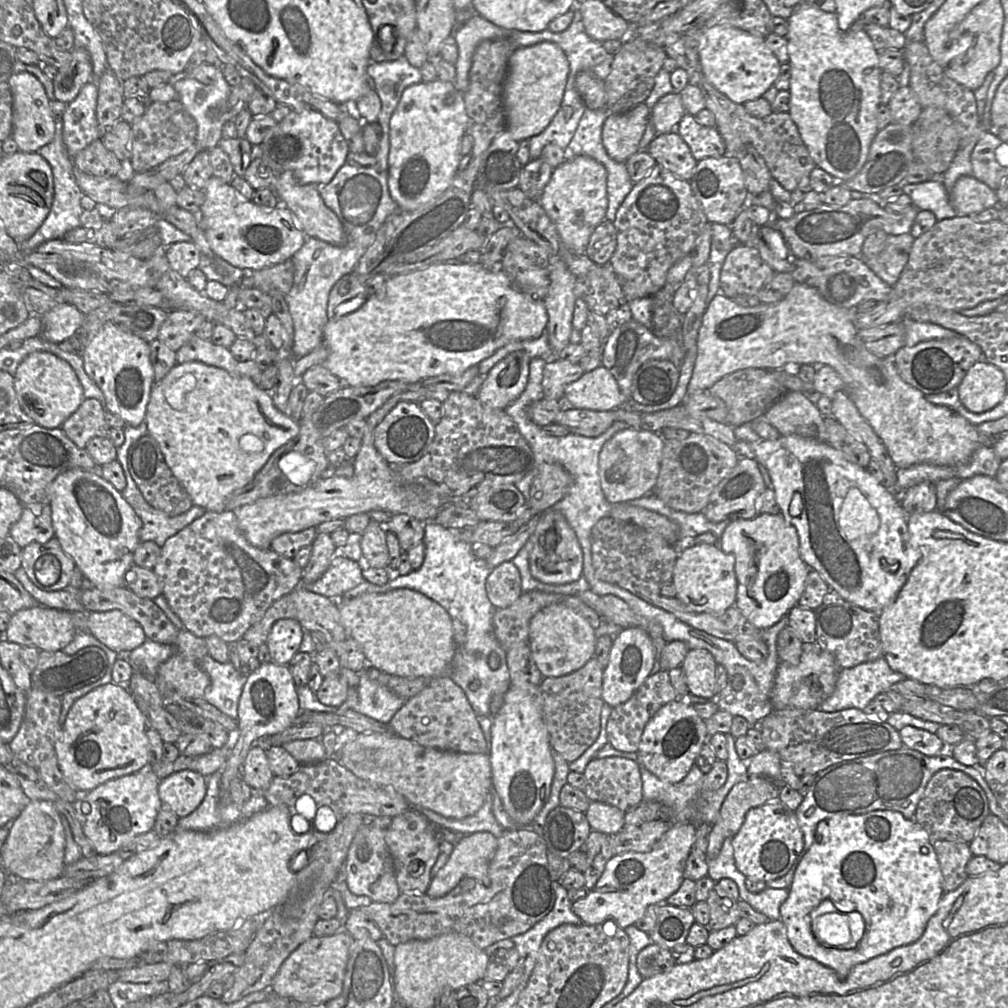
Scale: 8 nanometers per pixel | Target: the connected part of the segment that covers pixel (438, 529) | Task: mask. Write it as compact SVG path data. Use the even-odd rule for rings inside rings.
M434 521L425 522L425 556L421 567L379 586L382 587L382 593L399 588L418 591L442 606L451 619L458 619L466 626L466 641L457 646L447 676L464 691L477 716L489 716L491 697L494 694L504 695L511 686L506 651L496 639L492 625L496 609L486 592L486 579L493 568L485 559L476 557L472 544L458 539L453 533L454 529L456 528L445 528ZM492 652L497 652L500 656L501 662L497 669L491 669L488 664ZM475 679L480 680L481 685L479 689L471 690L470 683Z

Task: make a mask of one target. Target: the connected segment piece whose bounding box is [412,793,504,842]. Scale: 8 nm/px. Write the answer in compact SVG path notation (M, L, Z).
M490 793L487 794L482 806L475 814L463 819L447 818L419 805L412 805L412 807L420 810L430 821L457 833L458 842L464 836L475 832L491 832L497 838L504 832L503 827L493 814L492 795Z

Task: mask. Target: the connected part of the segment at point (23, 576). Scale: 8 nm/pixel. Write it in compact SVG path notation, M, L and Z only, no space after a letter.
M21 566L13 574L22 584L24 589L33 598L35 598L40 603L40 605L68 612L90 612L87 611L84 606L79 603L69 591L65 589L57 591L44 591L38 588L28 578L27 574Z

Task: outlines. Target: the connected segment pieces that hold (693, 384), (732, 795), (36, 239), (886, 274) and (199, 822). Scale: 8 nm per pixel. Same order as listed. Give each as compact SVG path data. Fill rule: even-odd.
M796 283L781 301L760 303L755 307L742 307L720 292L710 302L703 317L687 396L710 389L723 377L739 370L783 370L786 365L822 363L830 366L843 380L844 393L880 438L896 468L903 469L921 463L949 467L964 465L979 447L993 444L997 437L984 437L964 417L945 406L928 402L922 392L904 382L893 360L880 358L868 351L858 338L857 330L854 310L827 302L817 289L805 284Z
M751 775L747 781L734 785L722 804L717 822L712 827L706 851L707 859L714 859L719 854L724 840L738 833L750 809L778 800L780 788L780 784L757 775Z
M56 119L54 139L49 144L40 148L37 152L49 163L54 179L54 199L51 210L37 231L26 241L19 243L22 254L30 253L48 240L62 239L64 235L75 228L81 227L80 216L84 209L81 199L84 195L76 182L73 170L73 159L68 155L61 138L62 119Z
M909 233L887 235L885 248L878 255L864 259L864 263L885 283L893 286L905 267L914 238Z
M222 769L207 777L207 792L202 803L189 815L180 818L179 831L213 831L230 826L265 810L269 803L259 790L252 789L250 799L243 805L231 803L226 807L219 805Z

